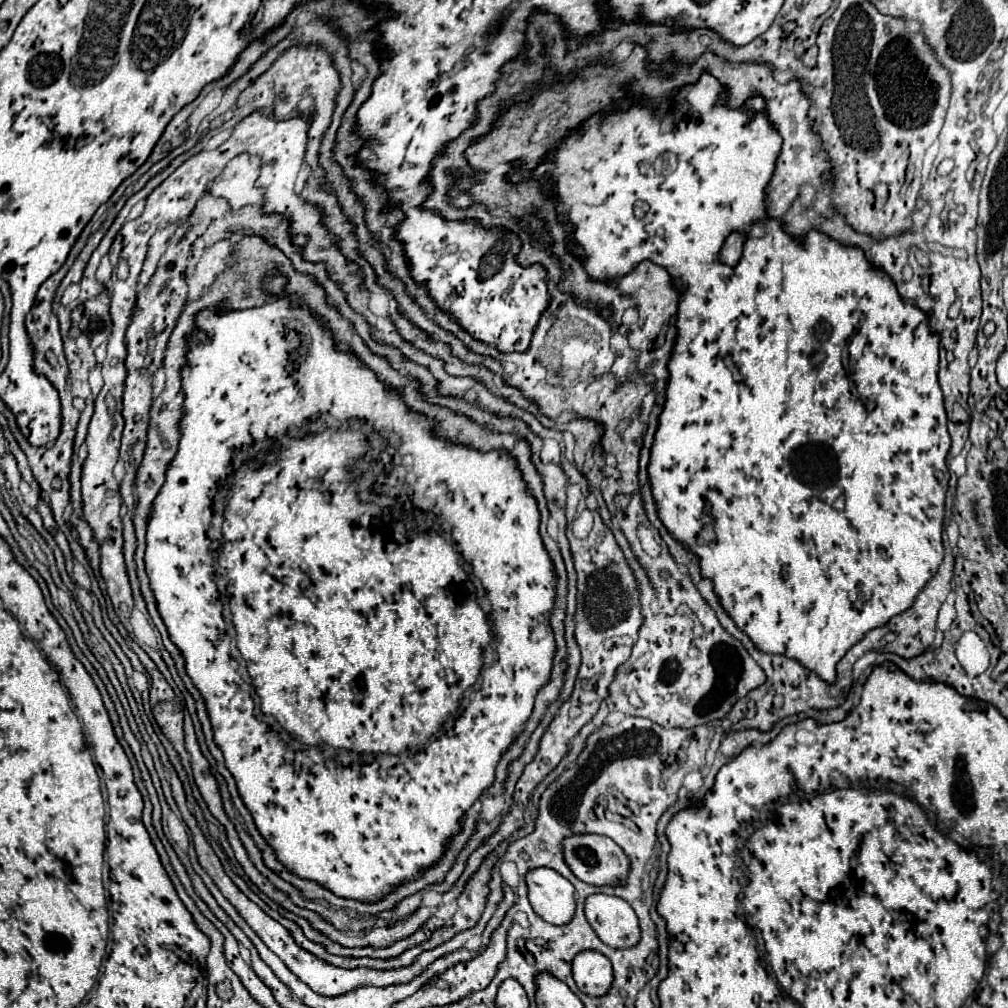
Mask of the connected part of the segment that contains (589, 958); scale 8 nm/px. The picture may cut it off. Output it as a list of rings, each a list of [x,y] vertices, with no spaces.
[[[580,952],[574,958],[572,964],[572,972],[574,972],[574,980],[578,984],[578,988],[588,994],[588,996],[606,996],[612,980],[614,980],[614,972],[612,972],[612,964],[606,956],[602,956],[600,952]]]

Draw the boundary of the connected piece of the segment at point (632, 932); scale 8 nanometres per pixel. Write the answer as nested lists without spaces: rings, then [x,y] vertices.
[[[592,894],[586,900],[584,912],[604,944],[612,948],[632,948],[640,942],[638,916],[622,898]]]

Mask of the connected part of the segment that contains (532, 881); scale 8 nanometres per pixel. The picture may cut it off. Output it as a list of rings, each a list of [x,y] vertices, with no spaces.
[[[536,868],[526,874],[528,896],[534,912],[550,924],[568,924],[576,912],[576,888],[550,868]]]

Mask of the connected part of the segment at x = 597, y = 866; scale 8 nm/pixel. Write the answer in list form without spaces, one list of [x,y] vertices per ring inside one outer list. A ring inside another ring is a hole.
[[[586,834],[586,836],[570,836],[562,842],[564,846],[564,858],[570,864],[572,872],[592,886],[620,886],[626,884],[628,872],[630,872],[630,860],[624,854],[624,850],[610,840],[608,836],[598,834]]]

